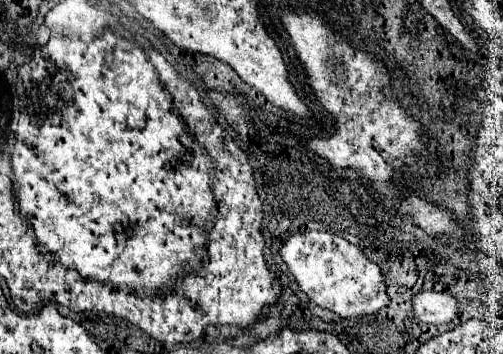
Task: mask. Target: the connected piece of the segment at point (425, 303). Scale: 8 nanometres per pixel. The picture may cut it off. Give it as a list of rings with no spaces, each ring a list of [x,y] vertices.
[[[424,291],[412,297],[412,313],[422,323],[450,323],[458,313],[458,303],[448,293]]]

